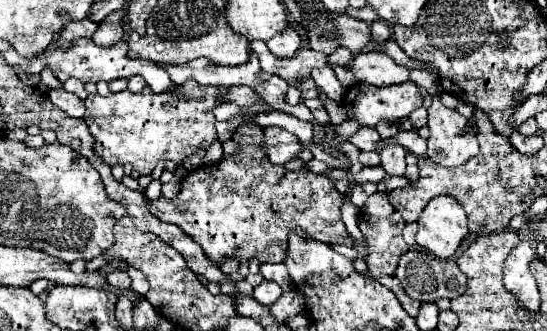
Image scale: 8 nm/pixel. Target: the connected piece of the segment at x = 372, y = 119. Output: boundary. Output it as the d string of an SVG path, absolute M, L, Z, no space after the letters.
M412 81L400 83L400 85L390 85L390 87L376 87L366 83L356 83L354 87L350 87L350 91L346 91L342 105L348 113L348 119L358 121L360 125L368 125L368 127L376 127L380 121L400 121L404 117L408 117L414 109L422 107L422 95L418 91L418 85Z

